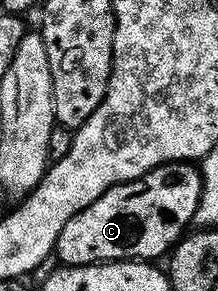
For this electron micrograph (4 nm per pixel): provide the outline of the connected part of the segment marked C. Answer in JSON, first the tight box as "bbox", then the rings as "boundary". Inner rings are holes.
{"bbox":[54,163,202,266],"boundary":[[[193,163],[161,164],[146,176],[110,188],[103,196],[96,198],[96,202],[68,218],[68,222],[64,222],[64,230],[60,230],[54,252],[66,266],[107,264],[109,260],[157,261],[157,256],[165,257],[191,227],[201,193],[202,174]]]}

